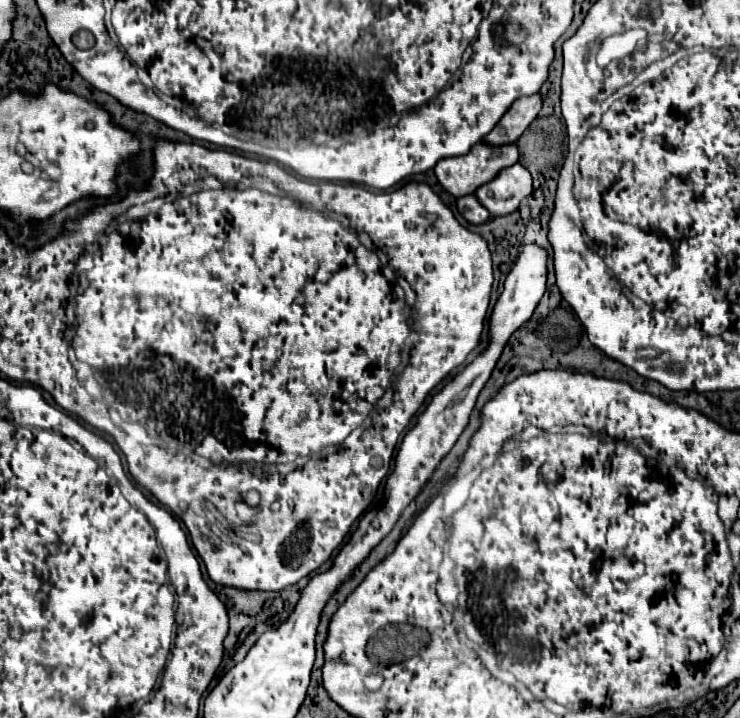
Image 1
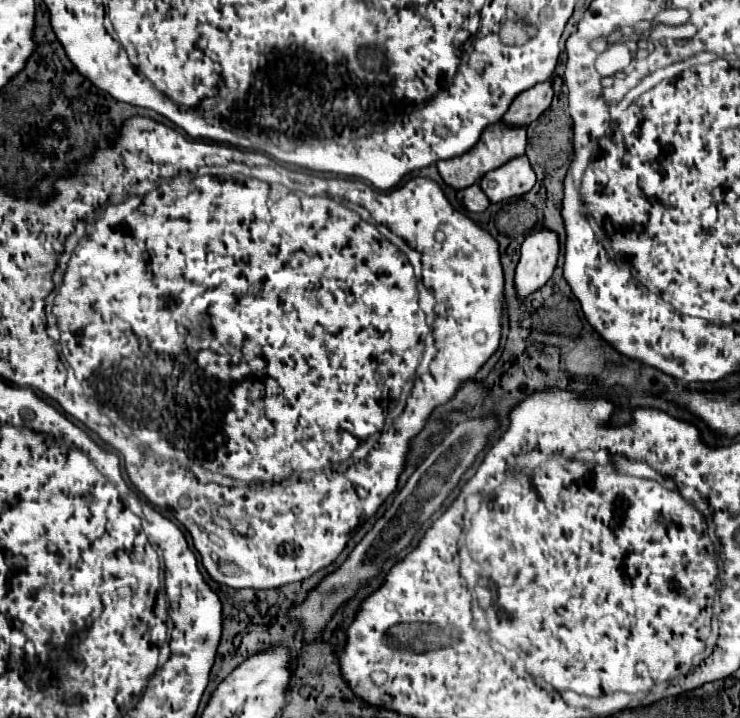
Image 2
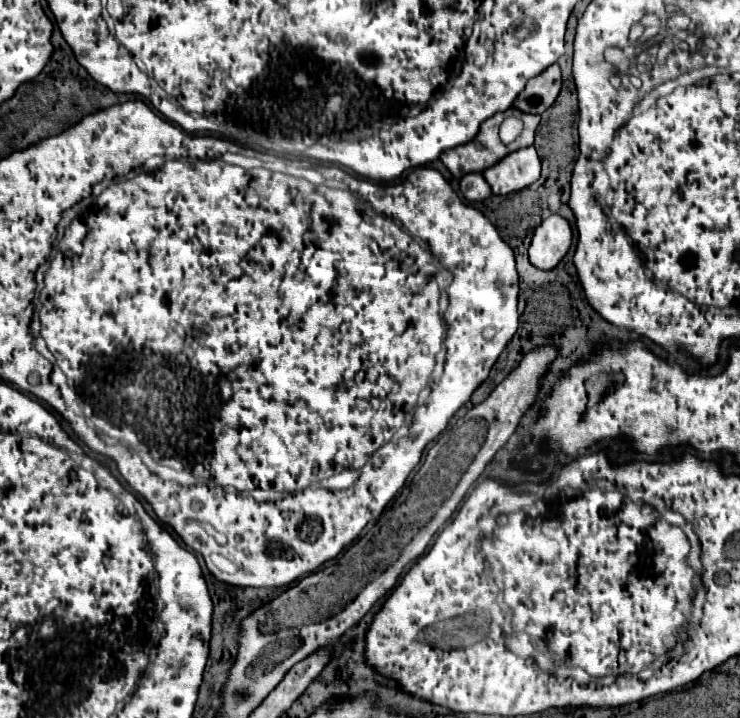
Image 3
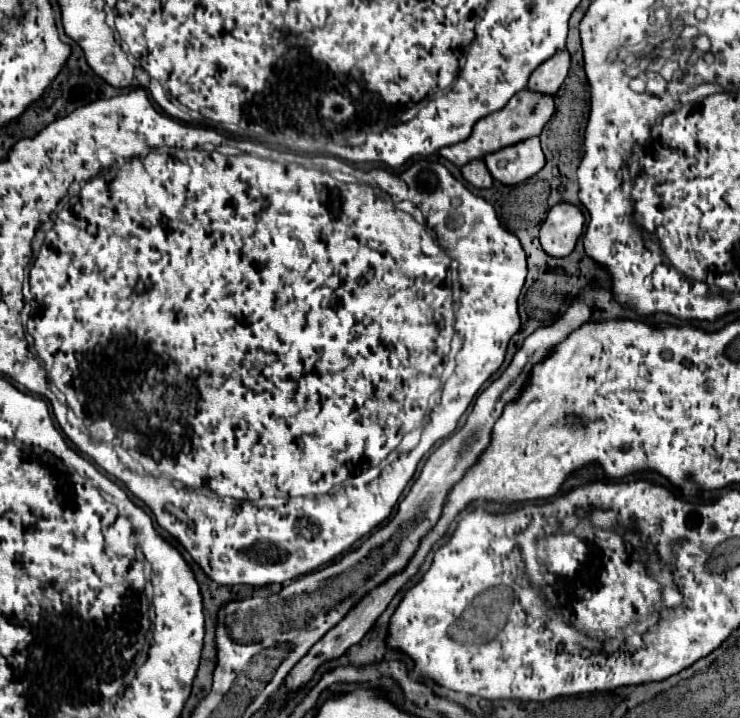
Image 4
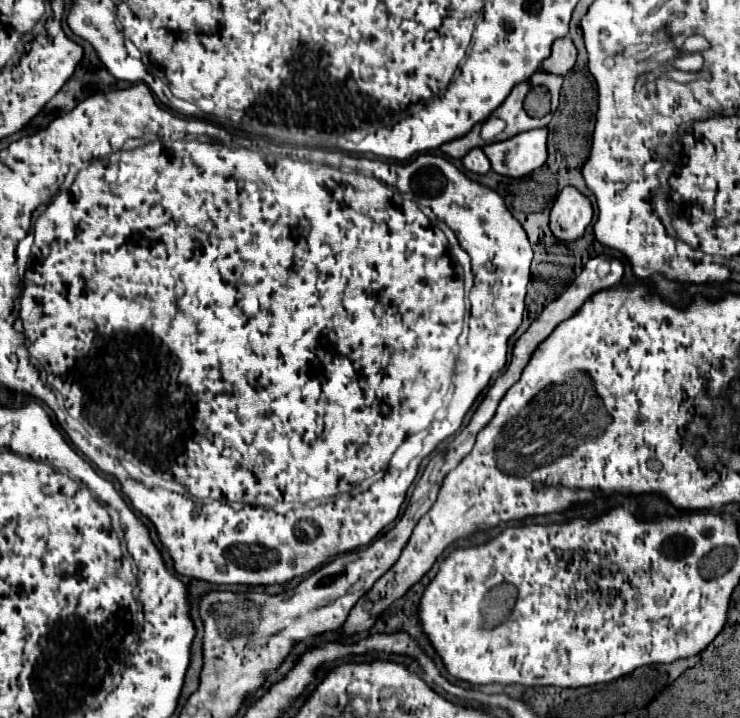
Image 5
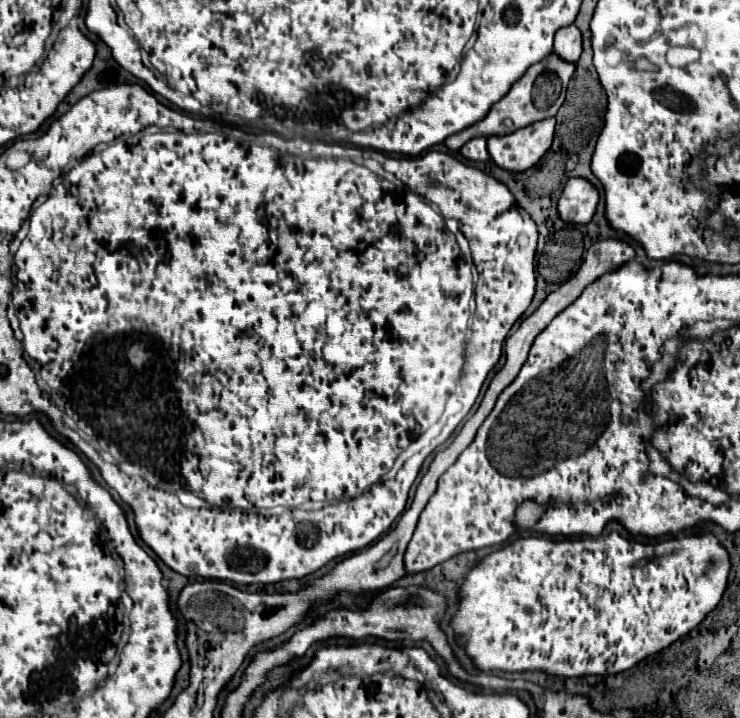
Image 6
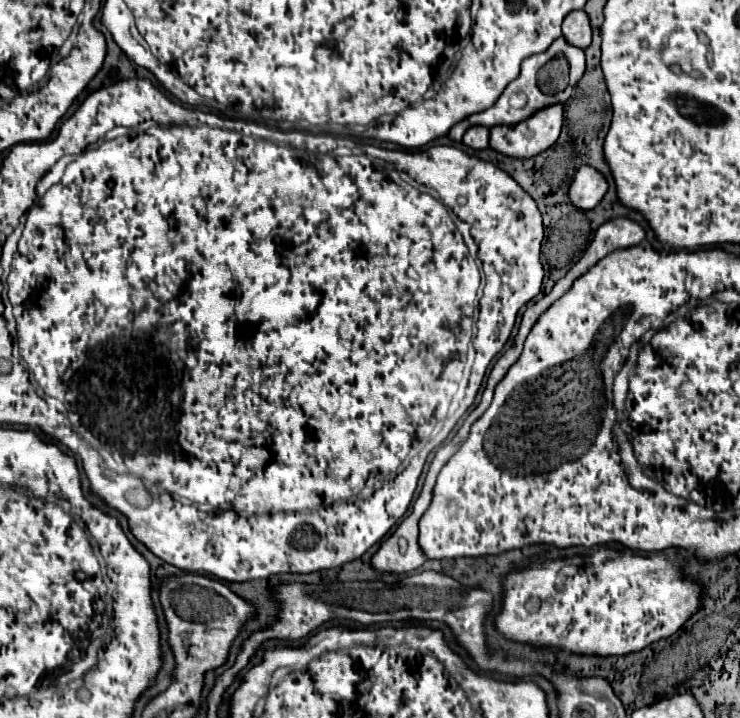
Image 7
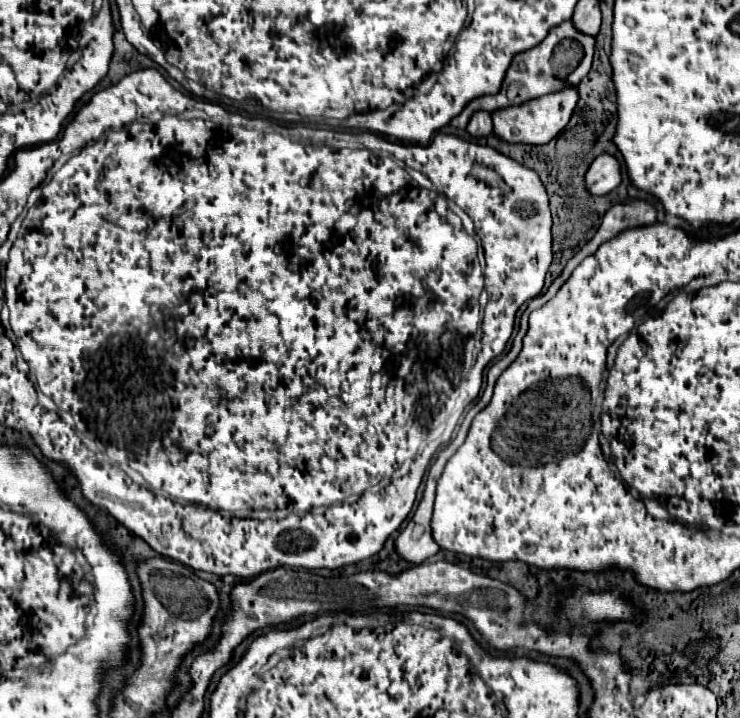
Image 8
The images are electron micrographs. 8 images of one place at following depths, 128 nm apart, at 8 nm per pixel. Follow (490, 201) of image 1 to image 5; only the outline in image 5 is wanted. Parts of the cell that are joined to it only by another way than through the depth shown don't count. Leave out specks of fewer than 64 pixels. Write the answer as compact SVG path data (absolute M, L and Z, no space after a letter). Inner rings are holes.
M538 128L522 132L510 140L486 144L482 150L492 162L494 172L510 178L522 178L546 162L546 140L548 128Z

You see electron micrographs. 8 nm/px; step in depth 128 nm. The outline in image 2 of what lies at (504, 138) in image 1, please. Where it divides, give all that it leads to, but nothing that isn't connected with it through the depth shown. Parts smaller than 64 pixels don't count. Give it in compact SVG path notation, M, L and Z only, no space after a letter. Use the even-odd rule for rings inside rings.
M552 80L540 82L532 88L528 88L526 92L522 92L514 104L510 104L506 116L502 116L502 120L506 124L514 124L514 126L526 126L530 122L534 122L550 104L554 98L554 90L552 90Z

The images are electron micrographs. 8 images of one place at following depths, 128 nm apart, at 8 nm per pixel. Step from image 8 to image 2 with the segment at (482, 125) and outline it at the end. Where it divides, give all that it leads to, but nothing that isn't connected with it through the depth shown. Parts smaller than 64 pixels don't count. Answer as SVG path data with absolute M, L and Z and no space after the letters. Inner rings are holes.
M472 184L470 188L458 190L456 198L466 206L468 212L484 212L490 204L490 200L486 198L486 194L482 192L482 188L478 184Z

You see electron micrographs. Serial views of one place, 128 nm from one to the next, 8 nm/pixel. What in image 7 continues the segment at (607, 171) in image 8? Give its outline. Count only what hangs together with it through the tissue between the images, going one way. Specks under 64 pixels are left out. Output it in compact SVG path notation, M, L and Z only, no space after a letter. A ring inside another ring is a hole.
M580 166L570 186L570 200L582 210L594 208L608 190L608 180L594 166Z

